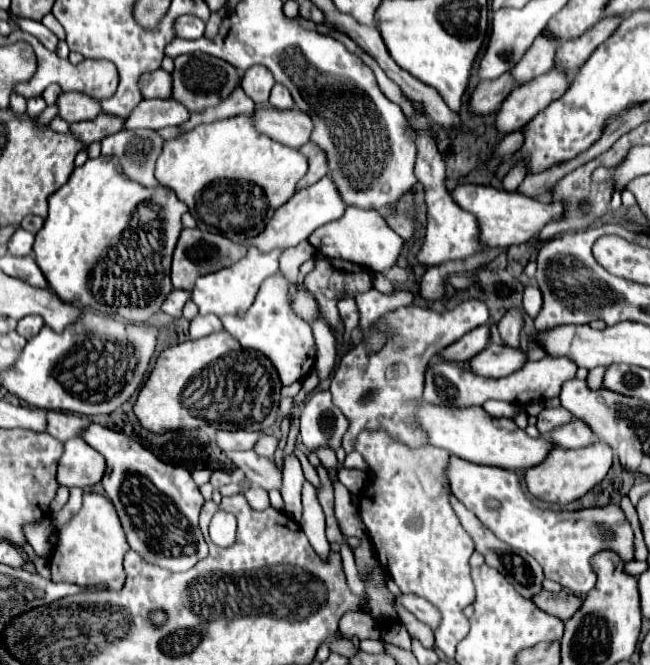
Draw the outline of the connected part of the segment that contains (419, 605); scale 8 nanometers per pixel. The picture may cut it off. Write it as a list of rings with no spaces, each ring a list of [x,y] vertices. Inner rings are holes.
[[[403,595],[399,601],[401,601],[403,607],[407,607],[419,621],[427,623],[431,629],[437,629],[439,627],[441,613],[429,601],[425,601],[421,597],[413,597],[413,595]]]

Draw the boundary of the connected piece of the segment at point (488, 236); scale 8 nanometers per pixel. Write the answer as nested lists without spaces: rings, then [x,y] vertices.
[[[459,185],[451,191],[451,197],[461,209],[475,215],[475,219],[479,221],[479,243],[489,247],[511,247],[529,243],[551,219],[561,215],[559,203],[545,205],[537,199],[529,199],[519,193],[507,193],[489,185]]]

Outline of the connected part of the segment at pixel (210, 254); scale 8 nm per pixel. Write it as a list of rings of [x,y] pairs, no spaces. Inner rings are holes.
[[[183,229],[175,247],[175,259],[173,259],[173,269],[171,269],[171,281],[175,289],[187,289],[191,291],[195,287],[195,279],[219,269],[225,269],[227,265],[239,261],[245,255],[243,245],[235,245],[223,235],[213,235],[201,229]]]

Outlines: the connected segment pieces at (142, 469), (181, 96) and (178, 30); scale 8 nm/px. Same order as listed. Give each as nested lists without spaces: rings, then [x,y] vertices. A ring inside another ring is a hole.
[[[97,423],[87,427],[81,433],[81,437],[107,459],[107,473],[101,483],[107,491],[107,497],[111,499],[111,503],[117,509],[117,515],[121,519],[129,547],[133,551],[137,551],[143,557],[143,561],[163,567],[163,569],[169,569],[169,571],[187,571],[195,563],[199,563],[201,559],[207,557],[207,543],[199,529],[199,511],[201,511],[201,505],[205,503],[205,499],[203,499],[197,483],[193,481],[188,467],[163,463],[151,451],[141,447],[137,441],[129,439],[123,433],[101,427]]]
[[[199,51],[175,57],[175,67],[173,67],[171,77],[173,77],[173,95],[171,97],[179,101],[181,105],[185,105],[191,113],[201,111],[205,107],[219,105],[219,101],[223,101],[241,81],[241,73],[233,65],[213,55],[199,53]]]
[[[181,15],[175,19],[173,29],[175,29],[175,37],[179,39],[199,39],[205,33],[205,23],[199,21],[199,17]]]

